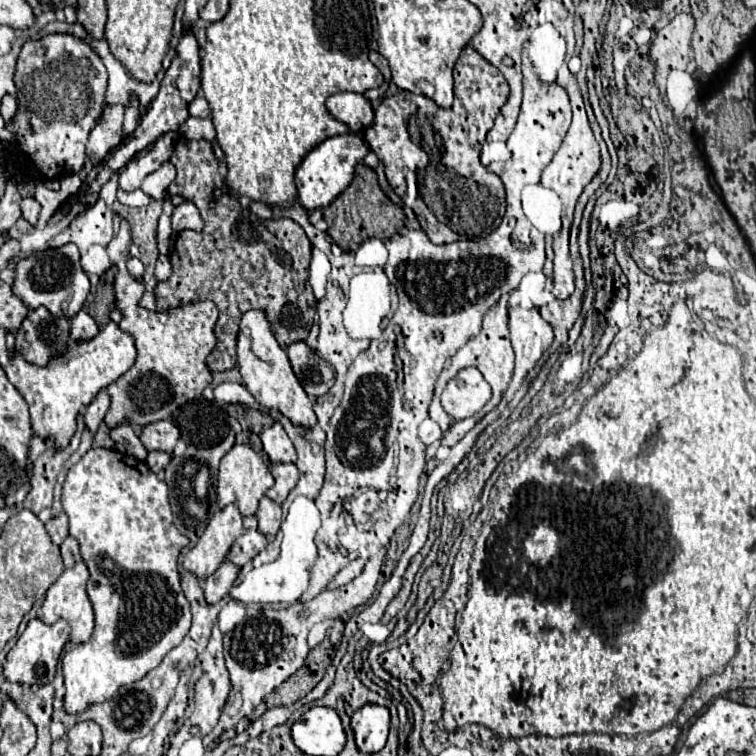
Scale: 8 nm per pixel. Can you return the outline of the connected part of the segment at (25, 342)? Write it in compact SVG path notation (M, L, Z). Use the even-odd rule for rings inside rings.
M37 308L27 314L17 330L15 350L19 350L27 362L45 366L49 358L63 354L67 348L69 320L53 316L47 308Z

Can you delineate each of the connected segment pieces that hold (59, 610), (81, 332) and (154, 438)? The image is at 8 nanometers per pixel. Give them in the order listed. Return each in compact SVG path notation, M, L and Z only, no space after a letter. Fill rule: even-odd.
M77 560L75 566L67 568L61 574L61 578L45 592L45 600L41 606L45 624L55 624L59 618L65 618L69 622L73 642L87 642L93 634L93 606L87 596L87 580L89 580L89 570L83 560Z
M77 312L71 318L71 338L73 340L89 340L99 332L95 320L87 312Z
M159 420L159 422L143 426L139 440L147 448L147 452L153 452L153 450L173 452L175 444L179 440L179 430L171 420Z

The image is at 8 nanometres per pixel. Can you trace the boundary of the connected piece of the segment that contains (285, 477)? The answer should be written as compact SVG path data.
M277 462L271 466L271 474L275 478L275 484L267 490L267 498L275 500L277 504L281 504L287 494L291 492L291 488L297 484L299 480L299 470L295 464L283 464L283 462Z

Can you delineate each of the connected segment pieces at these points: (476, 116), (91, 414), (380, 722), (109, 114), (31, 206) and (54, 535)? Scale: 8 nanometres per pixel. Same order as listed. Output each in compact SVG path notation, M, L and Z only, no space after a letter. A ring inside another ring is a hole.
M465 46L453 68L455 76L455 102L453 108L435 106L433 100L425 96L415 96L413 92L401 92L397 96L385 98L375 110L375 124L363 132L363 140L385 164L385 174L399 198L415 212L423 232L433 244L449 244L457 240L479 240L491 234L501 216L505 214L505 188L497 174L489 172L479 162L479 154L493 122L509 98L509 84L503 74L489 64L473 46Z
M103 388L103 390L95 396L95 400L87 406L87 412L85 412L85 424L87 424L87 428L89 428L91 432L97 432L99 424L101 424L103 418L105 418L105 412L109 410L109 404L111 404L111 398L109 398L107 390Z
M367 704L351 716L355 744L363 754L383 750L389 732L389 710L377 704Z
M109 106L103 114L103 122L99 122L93 132L89 134L89 140L87 140L87 154L91 156L91 162L93 164L99 164L107 154L109 150L113 150L121 140L123 140L123 112L125 112L125 106Z
M23 198L21 202L21 210L23 210L23 218L31 224L37 224L37 216L39 216L39 202L35 198Z
M59 514L59 516L51 518L51 520L45 524L45 528L47 528L51 540L53 540L55 544L61 544L61 542L67 538L67 534L69 534L69 532L67 532L67 516L65 516L65 514Z

